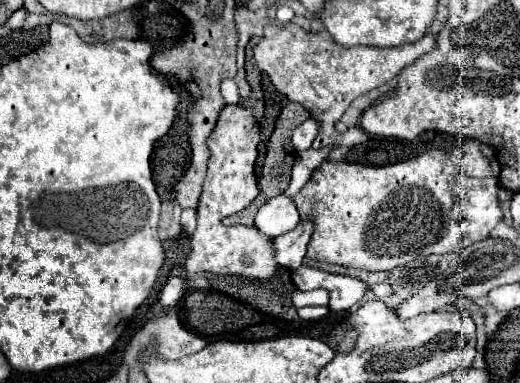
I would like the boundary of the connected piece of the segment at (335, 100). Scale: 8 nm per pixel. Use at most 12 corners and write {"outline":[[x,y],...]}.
{"outline":[[267,25],[261,73],[319,121],[313,149],[359,95],[435,47],[339,47],[327,31]]}

